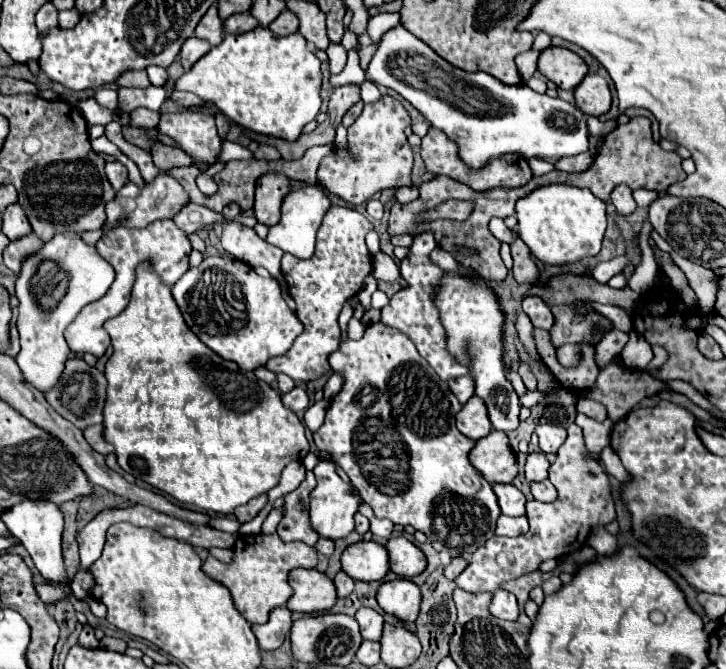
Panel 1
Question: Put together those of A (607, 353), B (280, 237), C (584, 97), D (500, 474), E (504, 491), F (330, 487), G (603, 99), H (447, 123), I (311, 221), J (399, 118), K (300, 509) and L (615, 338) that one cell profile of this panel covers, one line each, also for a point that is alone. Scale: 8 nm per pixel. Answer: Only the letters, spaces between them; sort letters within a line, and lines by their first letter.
A L
B I
C G
D
E
F
H
J
K

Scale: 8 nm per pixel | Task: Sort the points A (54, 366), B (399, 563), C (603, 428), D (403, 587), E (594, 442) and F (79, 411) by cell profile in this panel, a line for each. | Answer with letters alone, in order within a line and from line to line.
A
B
C E
D
F

